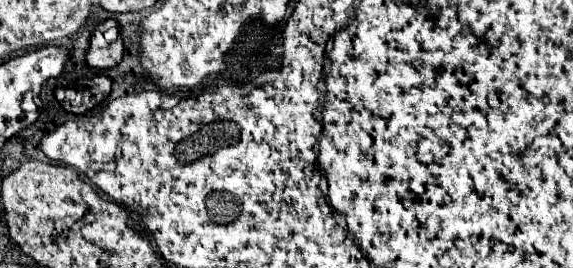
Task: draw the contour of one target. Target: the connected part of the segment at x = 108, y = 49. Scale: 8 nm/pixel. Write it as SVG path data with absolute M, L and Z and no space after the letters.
M105 19L101 21L93 33L91 33L91 45L85 53L85 63L89 67L95 67L95 69L111 69L115 67L121 57L123 57L123 41L121 39L115 39L111 43L107 43L103 39L103 33L109 29L109 27L117 27L117 21L113 19Z

